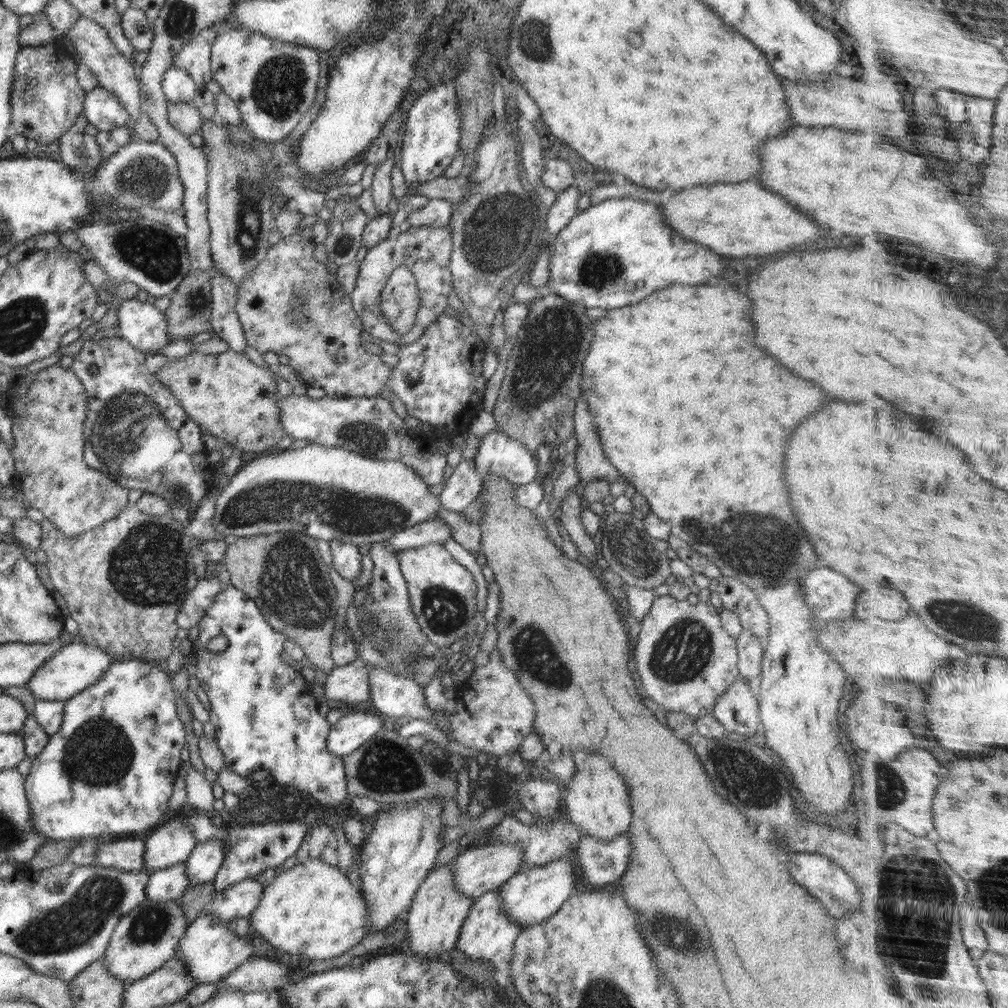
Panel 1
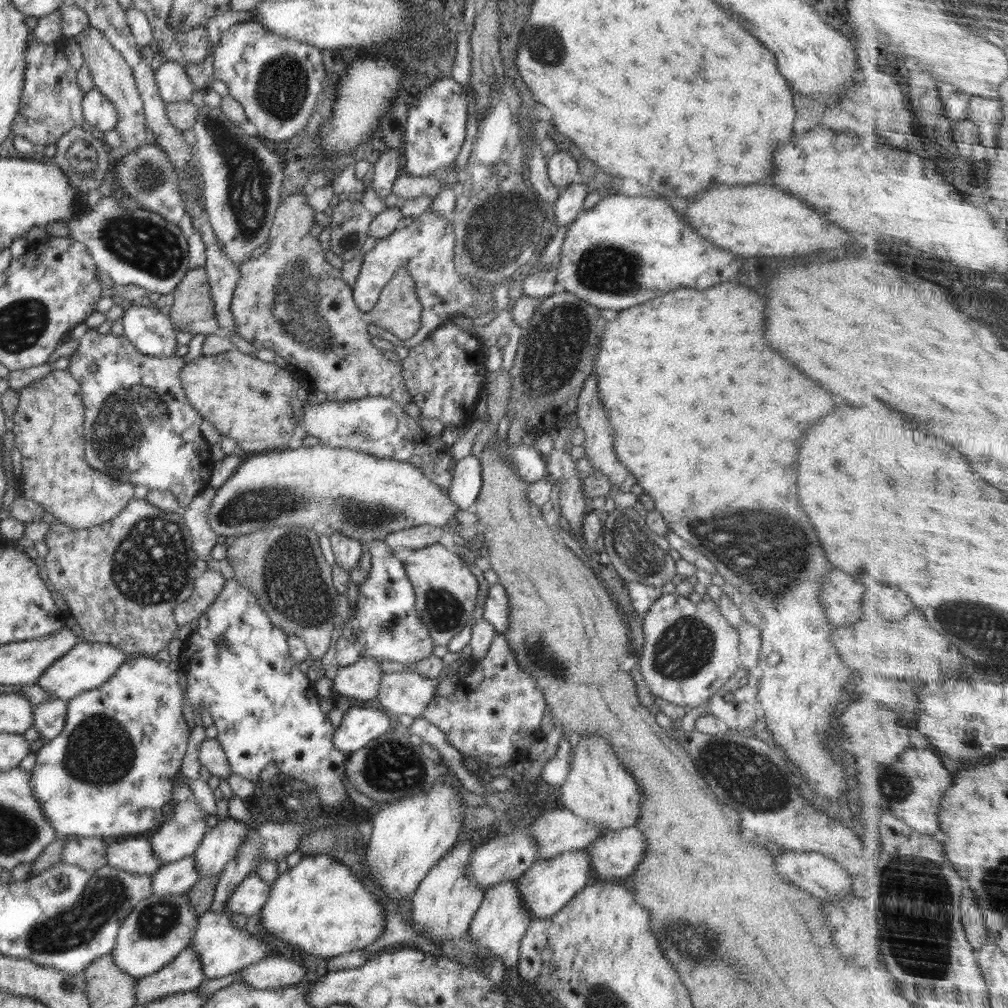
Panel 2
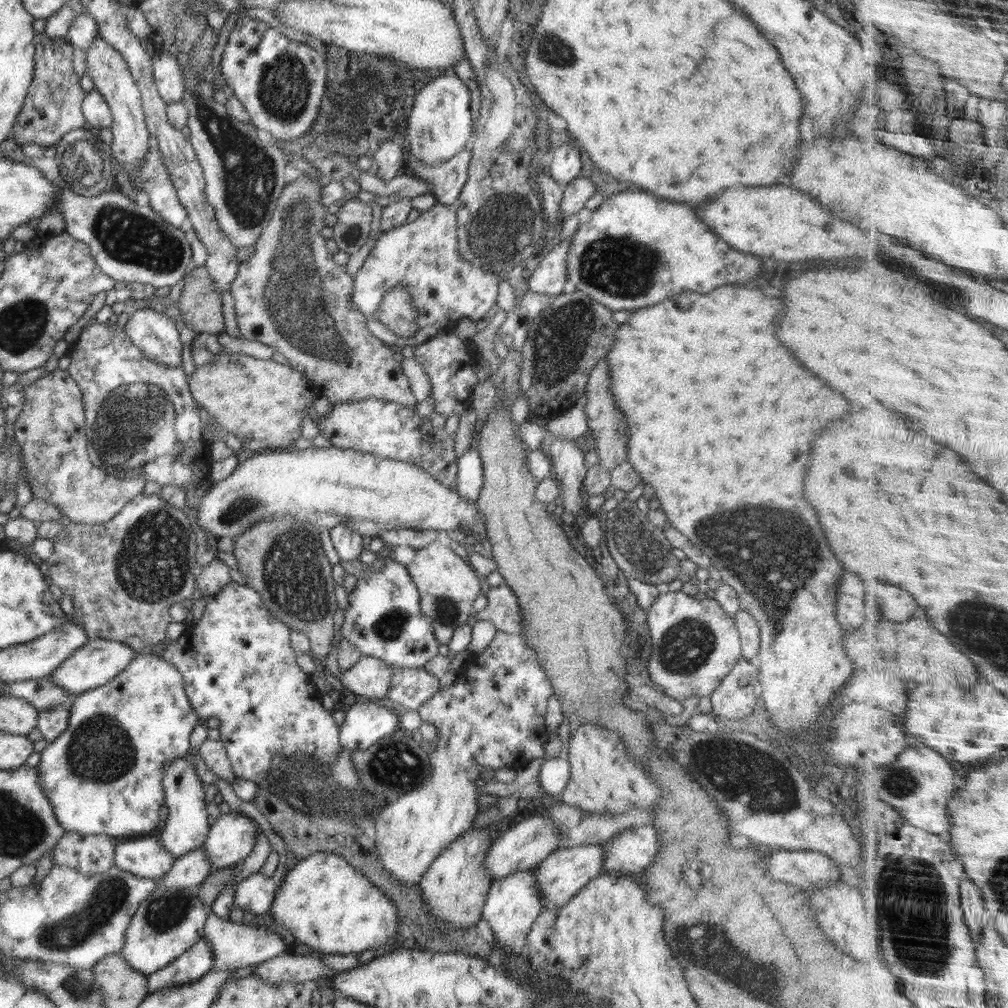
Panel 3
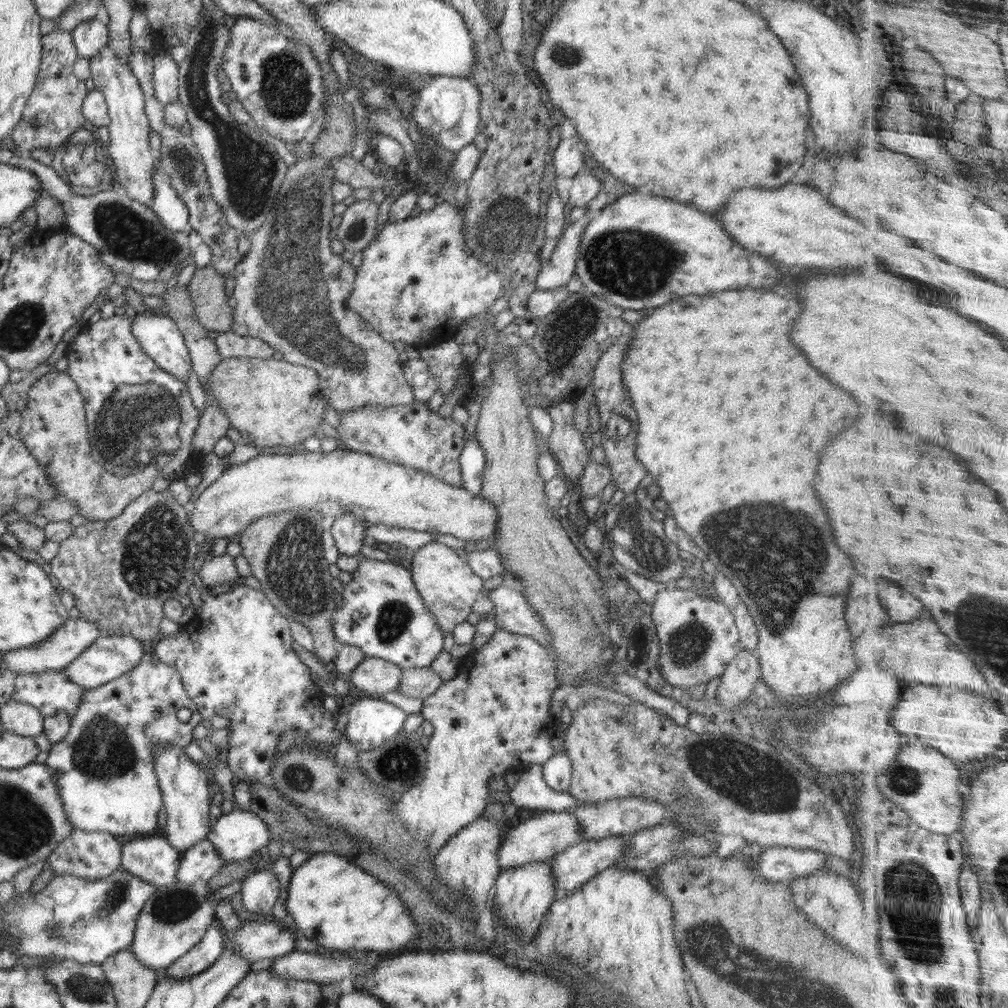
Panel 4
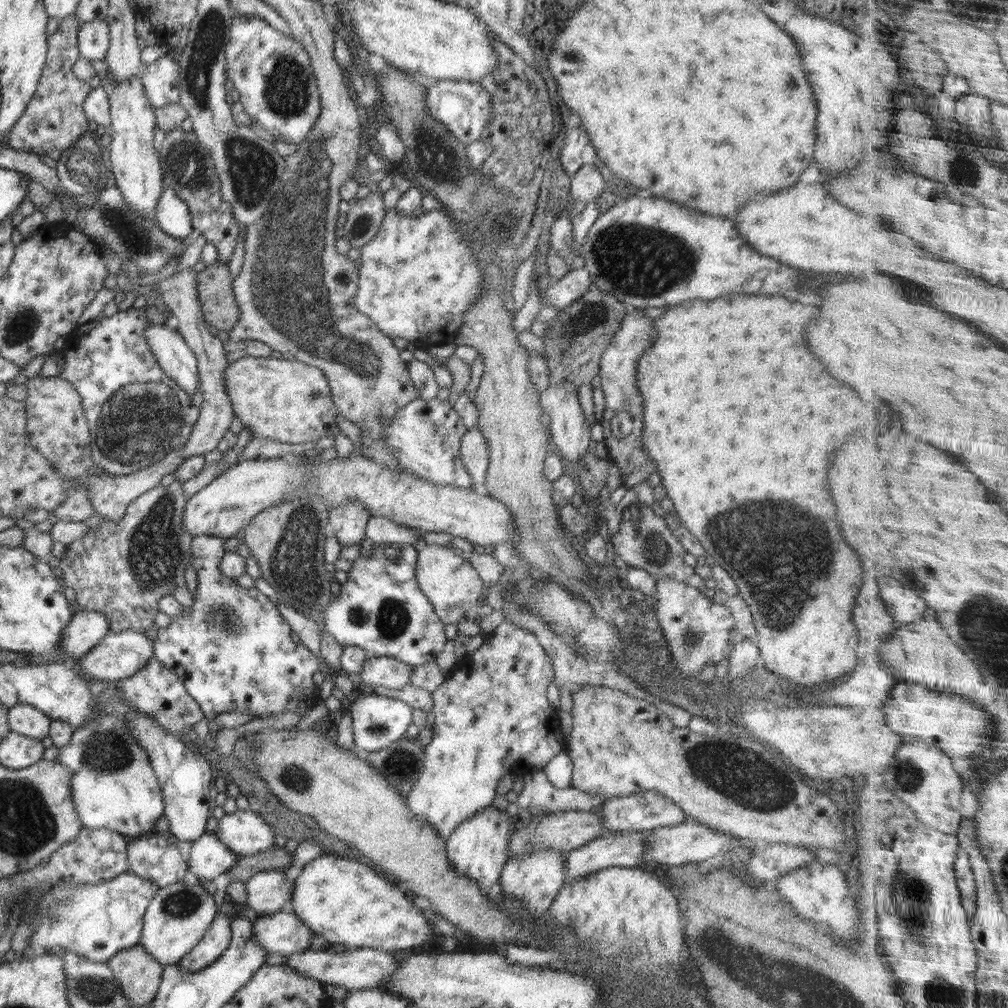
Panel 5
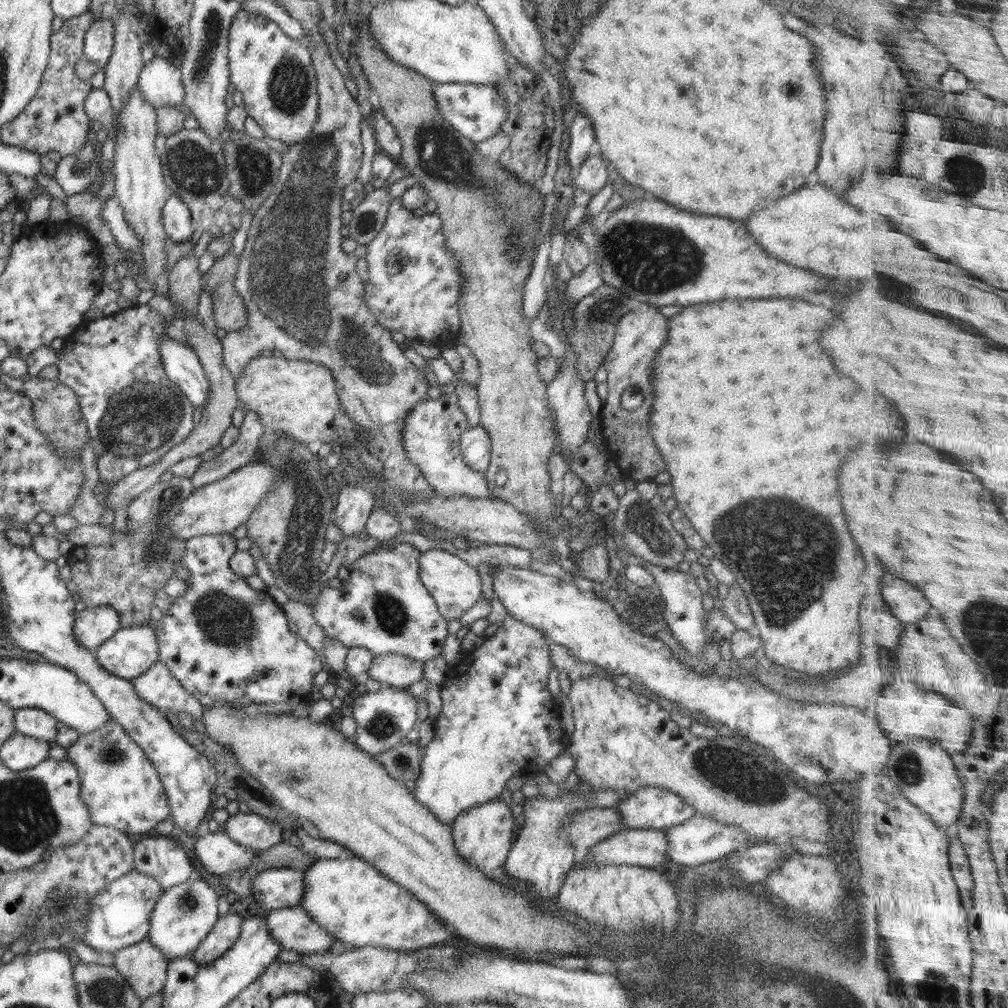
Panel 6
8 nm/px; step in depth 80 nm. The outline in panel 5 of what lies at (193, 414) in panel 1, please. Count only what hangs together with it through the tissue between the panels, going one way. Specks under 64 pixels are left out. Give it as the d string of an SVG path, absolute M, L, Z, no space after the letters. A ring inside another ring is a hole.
M246 355L238 361L228 363L224 379L226 379L226 393L230 397L232 411L236 417L239 417L242 426L248 427L254 433L253 438L270 438L270 440L278 440L280 444L284 445L287 443L312 445L328 443L341 432L336 424L336 418L339 415L338 409L332 401L328 379L321 368L296 360L275 357L258 359Z

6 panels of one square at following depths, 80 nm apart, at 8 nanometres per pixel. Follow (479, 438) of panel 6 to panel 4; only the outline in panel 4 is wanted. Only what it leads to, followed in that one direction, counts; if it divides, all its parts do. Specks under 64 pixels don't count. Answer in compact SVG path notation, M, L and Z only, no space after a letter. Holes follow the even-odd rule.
M476 436L470 441L465 441L459 462L462 473L461 486L476 496L481 491L483 470L486 464L486 456L480 449L480 443Z

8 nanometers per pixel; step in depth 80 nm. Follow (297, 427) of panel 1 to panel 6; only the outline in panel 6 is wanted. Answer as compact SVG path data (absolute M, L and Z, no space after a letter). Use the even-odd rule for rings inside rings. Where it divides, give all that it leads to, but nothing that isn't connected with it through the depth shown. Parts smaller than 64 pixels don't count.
M450 388L440 400L424 400L416 403L412 414L406 416L401 441L408 461L416 465L428 484L445 497L472 497L492 499L484 473L476 472L464 461L460 451L461 434L469 429L464 411L458 407L458 397Z

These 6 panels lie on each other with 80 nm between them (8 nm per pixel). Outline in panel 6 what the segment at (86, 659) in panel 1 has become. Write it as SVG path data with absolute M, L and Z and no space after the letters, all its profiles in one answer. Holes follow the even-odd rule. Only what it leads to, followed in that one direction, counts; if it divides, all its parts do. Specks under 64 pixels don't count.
M147 623L120 627L95 650L98 665L120 678L133 679L158 662L158 637Z

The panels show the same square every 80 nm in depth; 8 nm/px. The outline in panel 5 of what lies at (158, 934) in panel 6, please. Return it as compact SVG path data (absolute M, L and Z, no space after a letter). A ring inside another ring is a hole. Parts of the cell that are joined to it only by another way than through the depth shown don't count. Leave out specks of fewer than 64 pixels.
M170 884L160 887L144 913L144 928L139 944L162 965L177 964L209 931L214 917L219 914L213 892L202 885Z

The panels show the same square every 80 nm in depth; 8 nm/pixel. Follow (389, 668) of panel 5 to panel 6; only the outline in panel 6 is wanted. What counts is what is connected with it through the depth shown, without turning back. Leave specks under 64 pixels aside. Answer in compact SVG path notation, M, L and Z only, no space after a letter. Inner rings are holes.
M401 654L375 655L364 678L373 678L383 685L405 689L422 680L426 662Z

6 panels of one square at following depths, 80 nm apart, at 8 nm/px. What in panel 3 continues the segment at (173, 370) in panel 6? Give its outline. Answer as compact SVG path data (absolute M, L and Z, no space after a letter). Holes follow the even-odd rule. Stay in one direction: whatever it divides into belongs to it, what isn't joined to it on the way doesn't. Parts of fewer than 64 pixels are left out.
M142 308L129 315L123 328L148 358L171 367L181 367L182 342L177 325L165 313Z

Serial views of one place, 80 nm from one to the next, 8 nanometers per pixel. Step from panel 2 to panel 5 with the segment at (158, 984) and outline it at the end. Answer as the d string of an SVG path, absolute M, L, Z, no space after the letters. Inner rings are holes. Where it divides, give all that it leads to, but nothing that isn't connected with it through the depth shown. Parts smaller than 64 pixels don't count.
M217 914L204 938L179 960L179 966L183 970L197 972L214 962L230 945L232 923L232 916Z

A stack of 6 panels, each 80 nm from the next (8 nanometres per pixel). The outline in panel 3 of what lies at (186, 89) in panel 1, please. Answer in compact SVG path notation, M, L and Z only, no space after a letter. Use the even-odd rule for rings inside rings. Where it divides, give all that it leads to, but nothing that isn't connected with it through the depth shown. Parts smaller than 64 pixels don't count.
M155 50L153 52L153 77L163 101L180 103L184 96L183 70L177 57L166 55Z

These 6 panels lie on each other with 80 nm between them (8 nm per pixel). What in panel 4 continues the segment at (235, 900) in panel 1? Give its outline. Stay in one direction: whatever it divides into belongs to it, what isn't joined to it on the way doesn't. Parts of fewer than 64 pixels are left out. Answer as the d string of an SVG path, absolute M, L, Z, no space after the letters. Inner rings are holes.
M271 871L253 872L241 883L243 909L270 915L280 896L280 885Z

